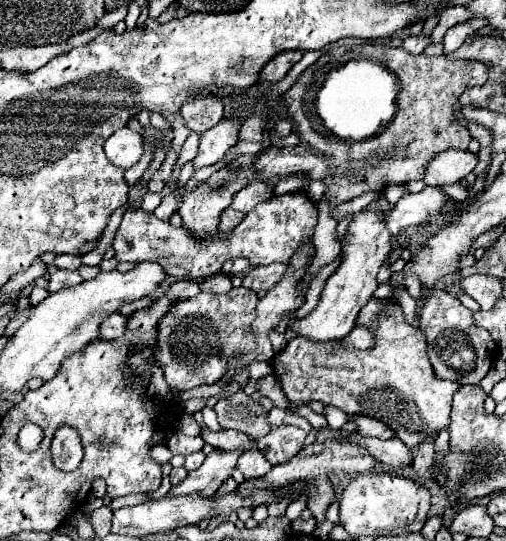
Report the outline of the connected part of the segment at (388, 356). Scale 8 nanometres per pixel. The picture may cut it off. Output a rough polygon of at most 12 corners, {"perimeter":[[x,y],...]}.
{"perimeter":[[371,298],[373,350],[293,338],[271,366],[293,404],[385,422],[415,448],[449,426],[419,328]]}

